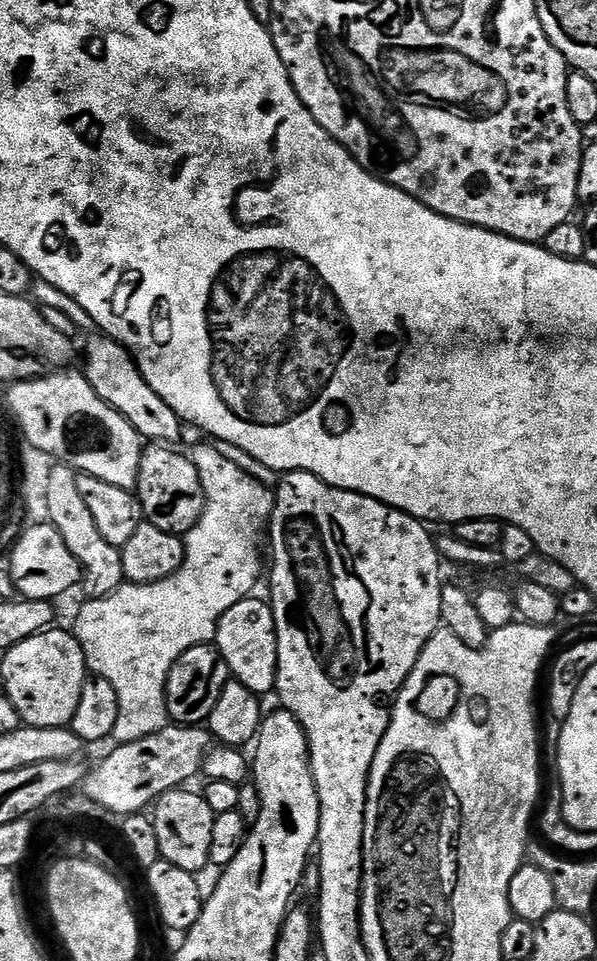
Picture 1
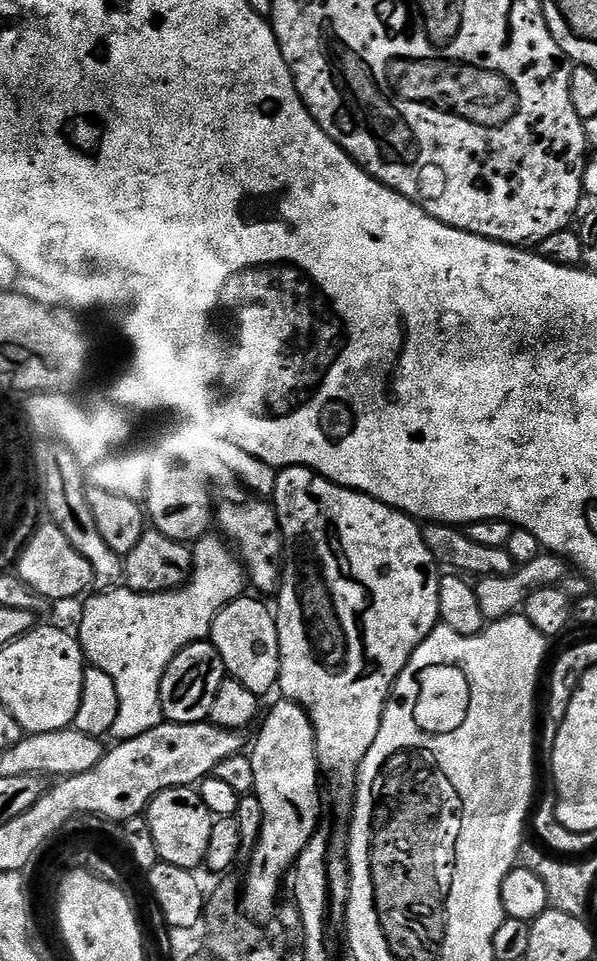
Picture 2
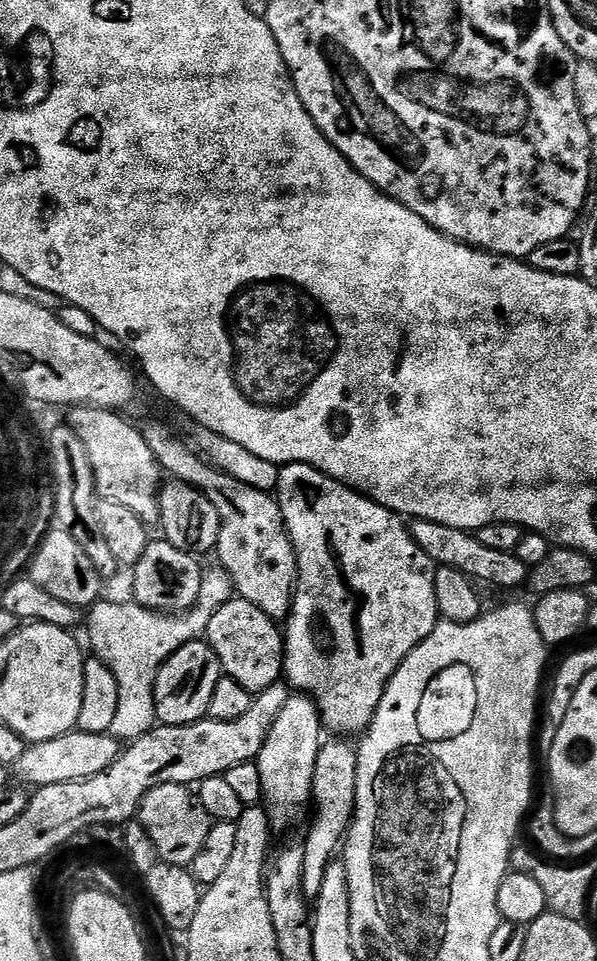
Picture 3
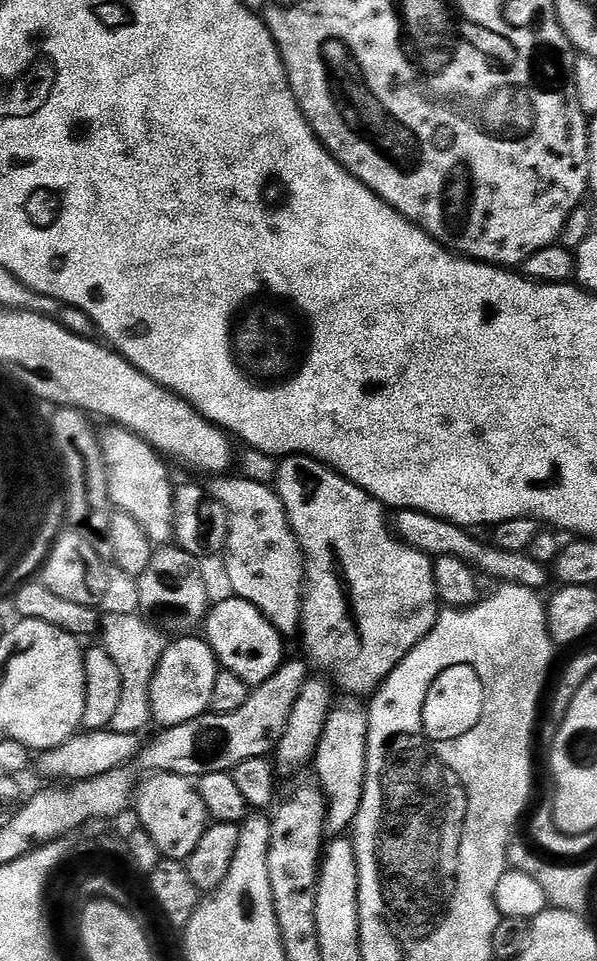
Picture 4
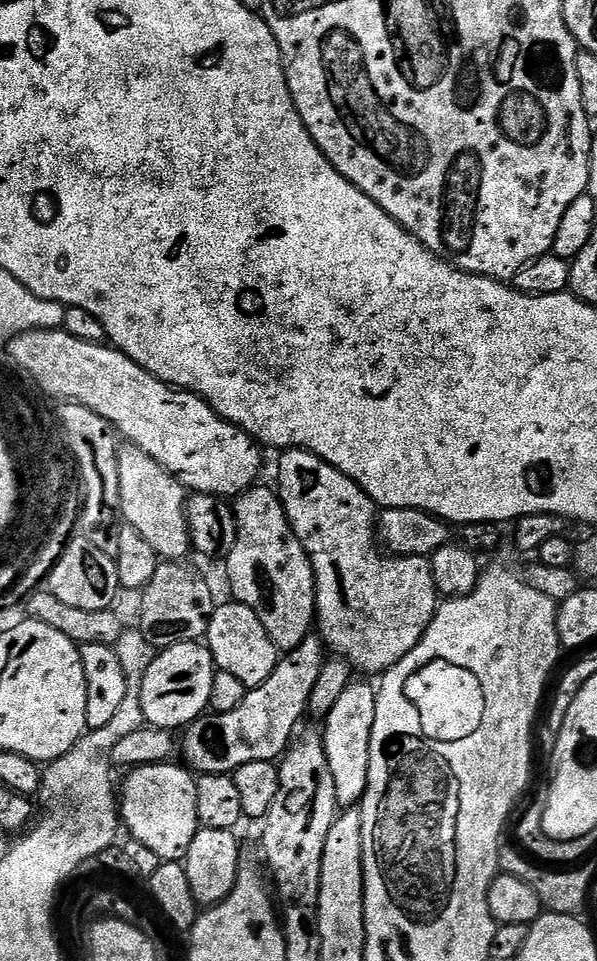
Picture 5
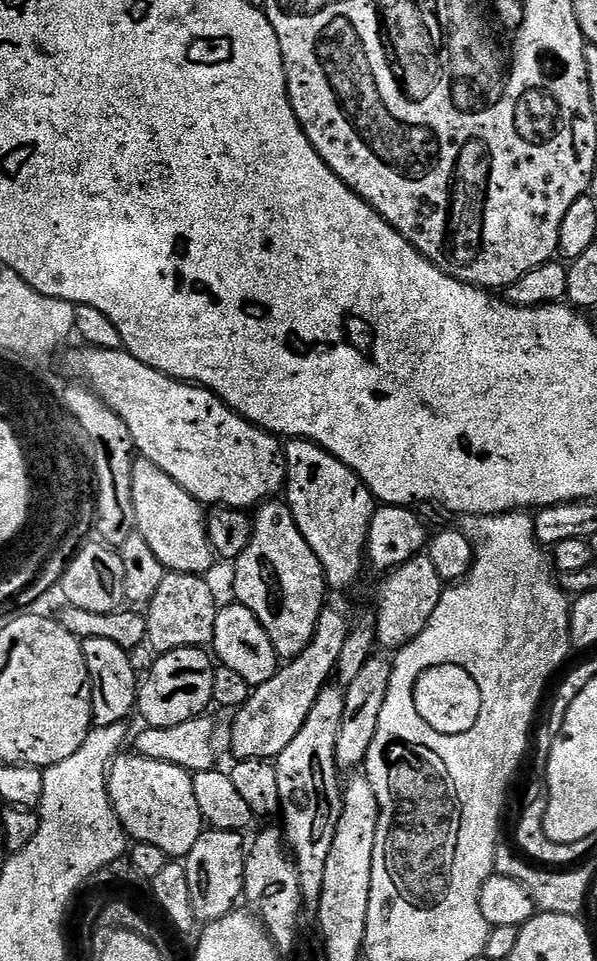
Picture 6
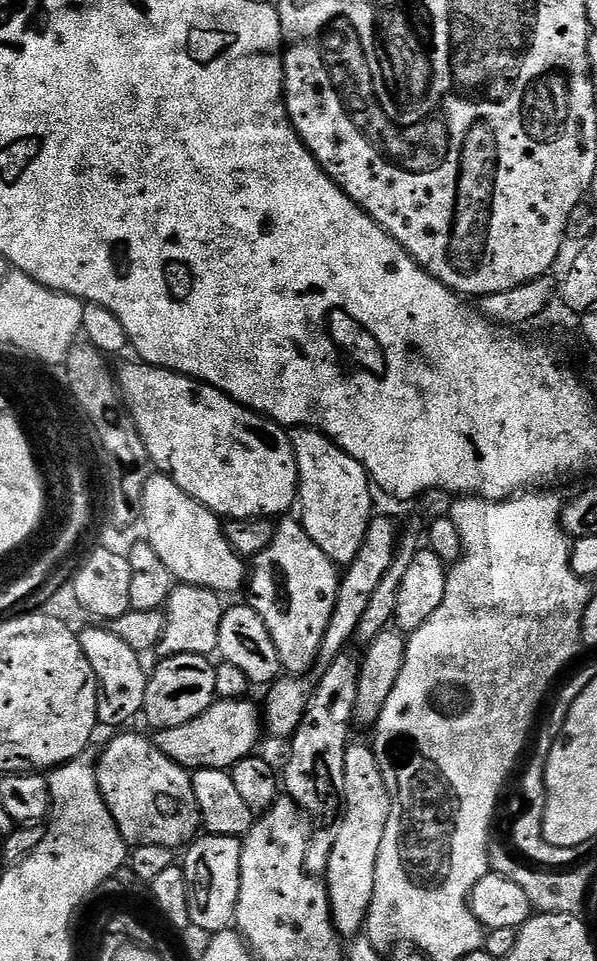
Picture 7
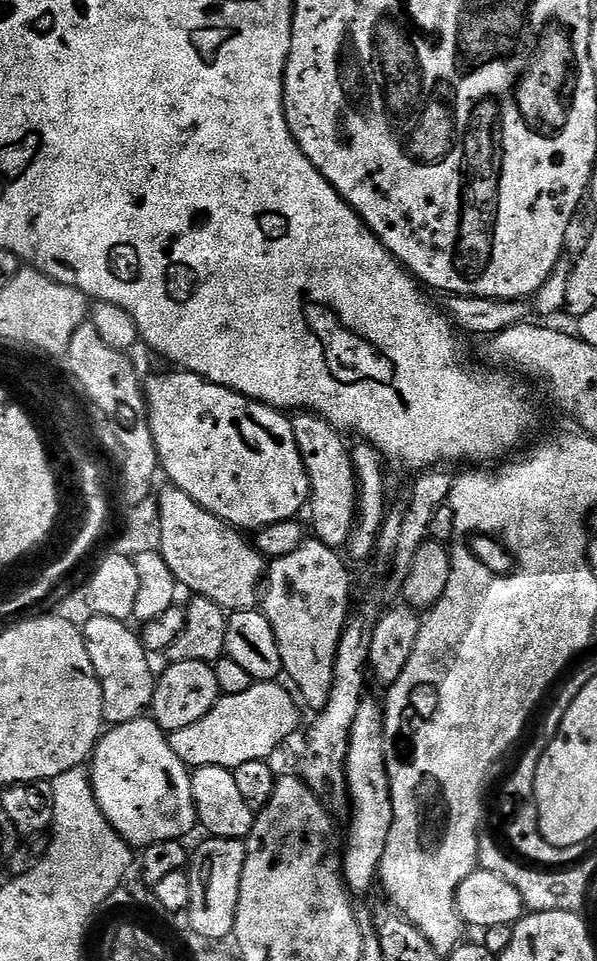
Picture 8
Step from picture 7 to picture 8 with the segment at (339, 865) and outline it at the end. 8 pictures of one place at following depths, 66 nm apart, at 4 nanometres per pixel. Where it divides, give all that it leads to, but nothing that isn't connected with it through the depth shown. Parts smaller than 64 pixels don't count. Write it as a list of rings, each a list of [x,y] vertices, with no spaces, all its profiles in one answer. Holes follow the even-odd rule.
[[[372,694],[365,695],[358,706],[358,714],[354,714],[354,726],[348,731],[348,753],[344,763],[348,779],[347,799],[352,800],[352,821],[348,824],[348,841],[344,844],[344,872],[342,879],[349,893],[368,892],[378,880],[382,854],[386,850],[386,838],[390,838],[390,826],[394,822],[394,806],[390,794],[390,778],[386,770],[384,758],[384,705]]]

